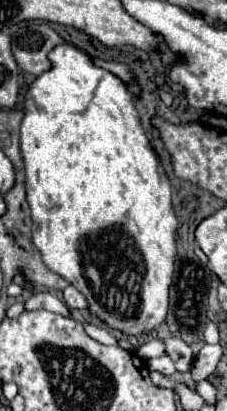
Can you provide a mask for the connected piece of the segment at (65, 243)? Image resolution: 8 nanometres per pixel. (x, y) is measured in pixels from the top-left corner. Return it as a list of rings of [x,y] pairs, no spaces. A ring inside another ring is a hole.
[[[60,44],[54,46],[48,54],[48,60],[52,62],[52,68],[42,72],[28,88],[24,96],[24,118],[20,124],[20,152],[24,160],[24,170],[26,170],[26,200],[30,204],[32,212],[32,240],[34,246],[40,250],[44,264],[72,282],[88,300],[90,312],[102,318],[110,328],[122,330],[126,334],[142,334],[146,330],[156,328],[158,324],[164,322],[166,312],[168,312],[168,290],[172,282],[172,270],[174,270],[174,256],[176,256],[176,228],[178,220],[172,210],[172,190],[170,182],[160,182],[158,176],[158,156],[152,150],[144,128],[140,124],[140,116],[134,104],[134,98],[128,90],[128,86],[110,70],[104,70],[92,62],[92,58],[80,50],[74,44]]]

